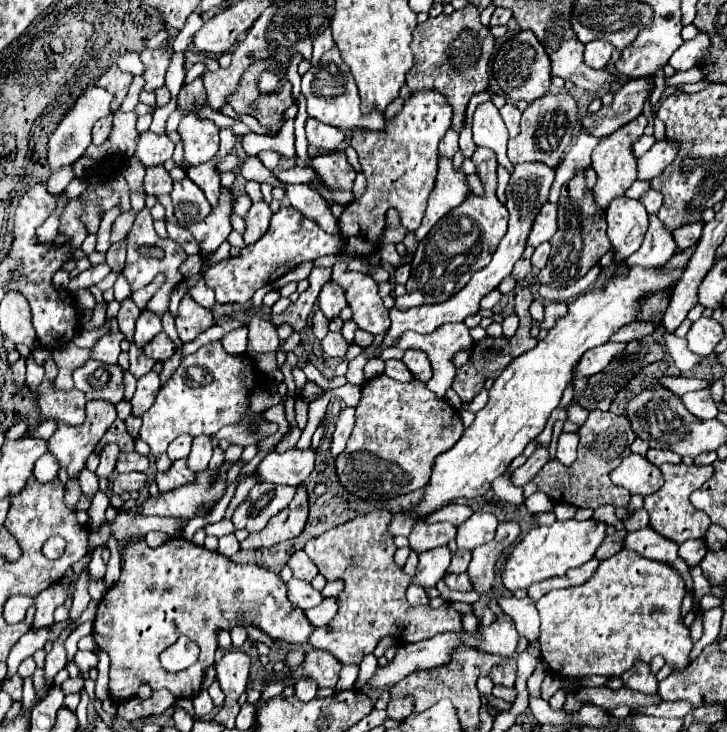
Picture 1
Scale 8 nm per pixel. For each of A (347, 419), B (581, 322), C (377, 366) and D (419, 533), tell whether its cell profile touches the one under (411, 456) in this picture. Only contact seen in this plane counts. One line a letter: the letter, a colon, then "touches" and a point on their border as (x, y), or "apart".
A: touches (350, 436)
B: touches (439, 454)
C: touches (374, 376)
D: apart

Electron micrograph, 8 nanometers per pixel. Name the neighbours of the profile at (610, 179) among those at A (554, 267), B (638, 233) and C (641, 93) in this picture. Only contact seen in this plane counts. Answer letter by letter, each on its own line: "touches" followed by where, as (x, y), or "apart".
A: touches (594, 202)
B: touches (612, 200)
C: touches (623, 125)

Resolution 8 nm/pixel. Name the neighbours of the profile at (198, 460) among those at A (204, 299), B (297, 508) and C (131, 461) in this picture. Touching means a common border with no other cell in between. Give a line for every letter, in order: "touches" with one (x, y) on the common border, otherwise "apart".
A: apart
B: apart
C: apart

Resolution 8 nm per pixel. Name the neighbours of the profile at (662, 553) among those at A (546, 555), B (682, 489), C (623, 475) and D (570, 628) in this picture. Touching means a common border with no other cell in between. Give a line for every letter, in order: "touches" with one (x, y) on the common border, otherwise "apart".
A: apart
B: touches (663, 535)
C: apart
D: touches (660, 560)

